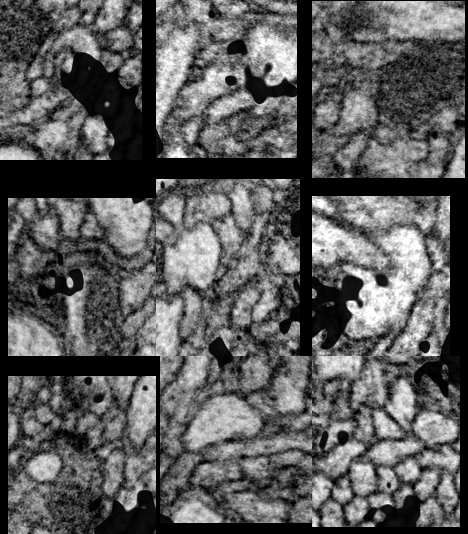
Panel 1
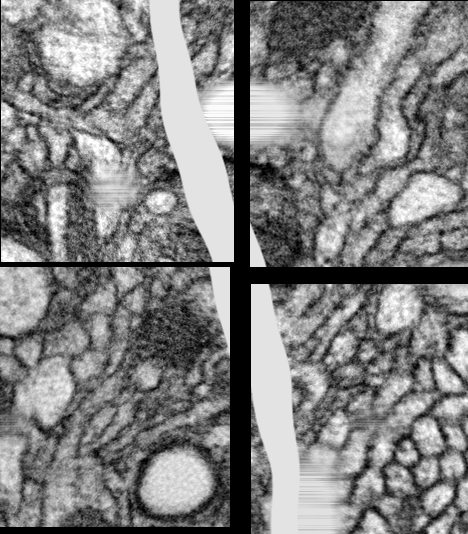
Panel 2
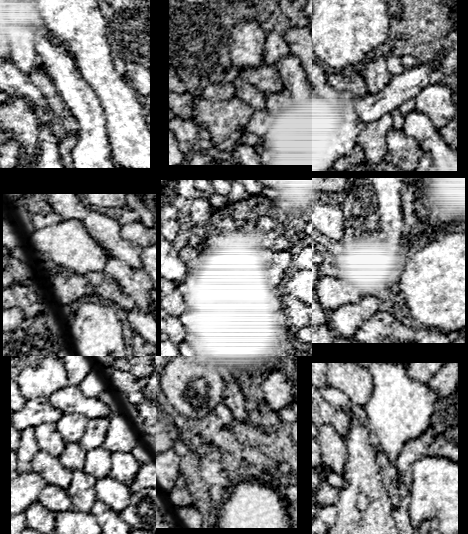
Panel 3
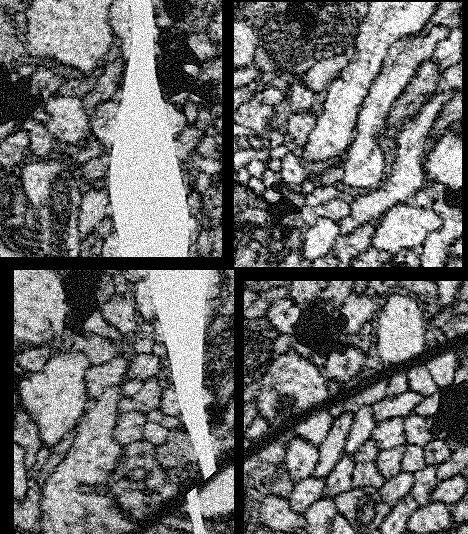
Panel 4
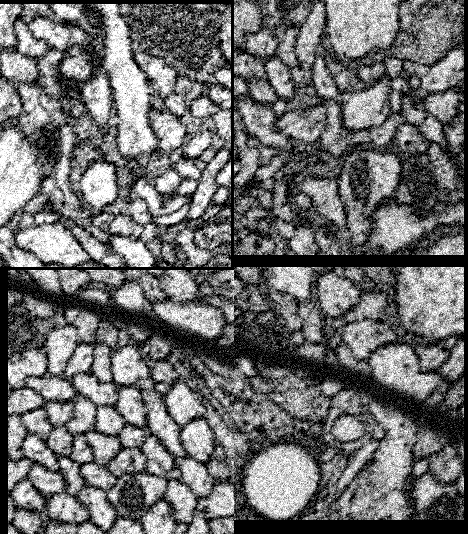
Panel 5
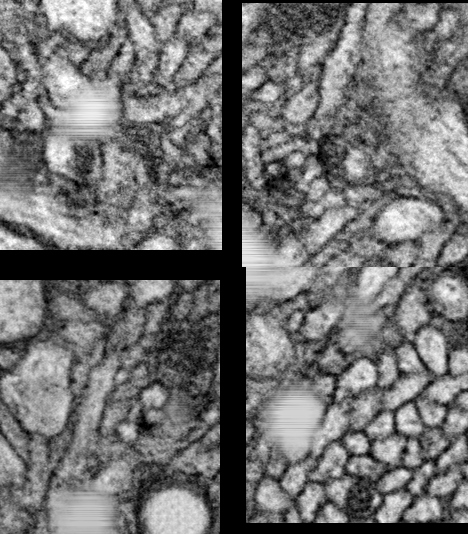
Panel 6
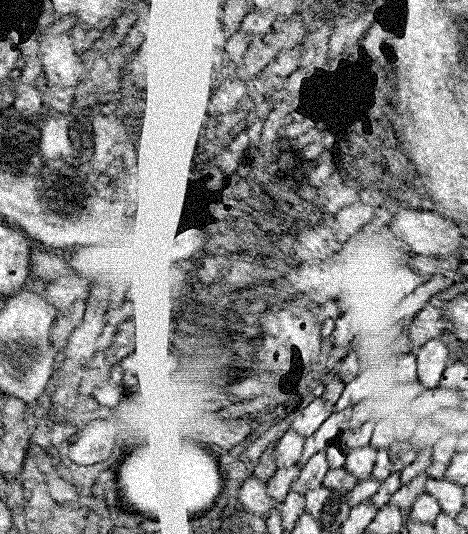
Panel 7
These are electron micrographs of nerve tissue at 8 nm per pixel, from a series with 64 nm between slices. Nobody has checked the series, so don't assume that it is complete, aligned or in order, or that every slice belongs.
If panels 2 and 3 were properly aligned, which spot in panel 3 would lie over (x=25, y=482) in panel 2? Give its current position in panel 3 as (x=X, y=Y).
(x=407, y=510)

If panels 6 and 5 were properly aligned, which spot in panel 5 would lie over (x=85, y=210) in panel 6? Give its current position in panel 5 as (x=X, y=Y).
(x=359, y=225)

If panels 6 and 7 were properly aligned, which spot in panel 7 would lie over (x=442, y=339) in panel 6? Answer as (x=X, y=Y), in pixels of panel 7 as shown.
(x=444, y=356)

